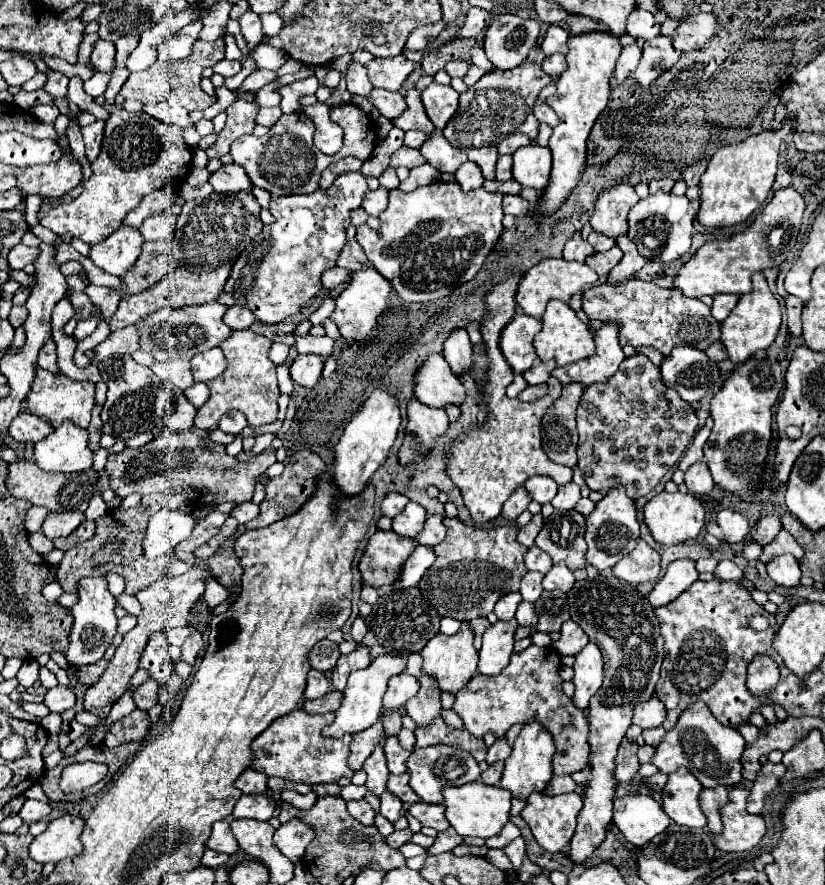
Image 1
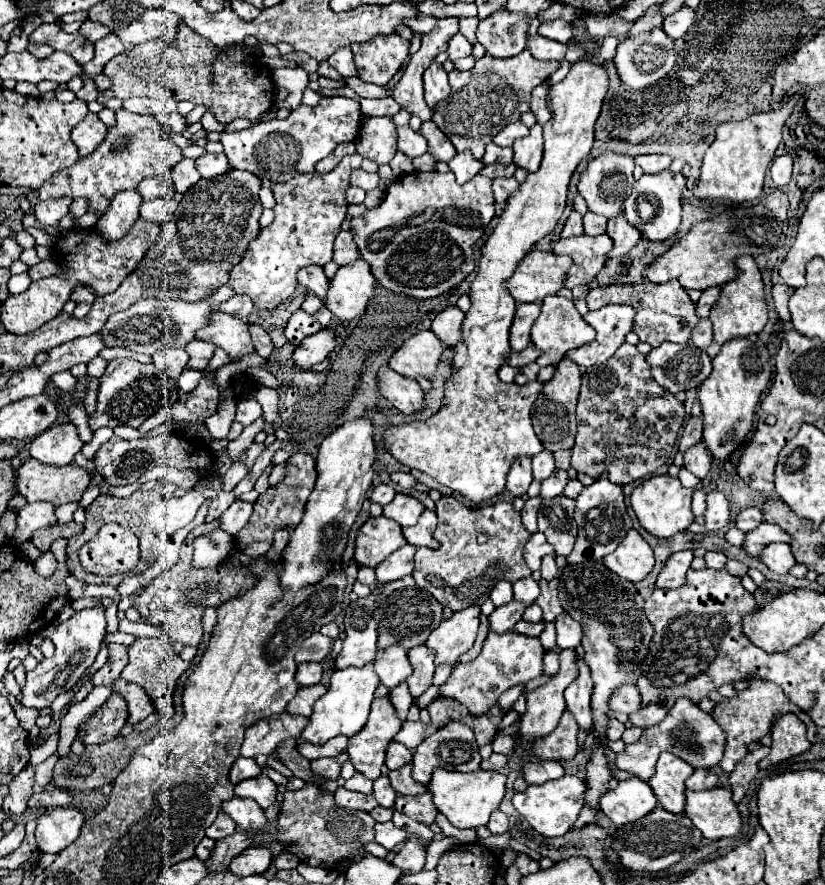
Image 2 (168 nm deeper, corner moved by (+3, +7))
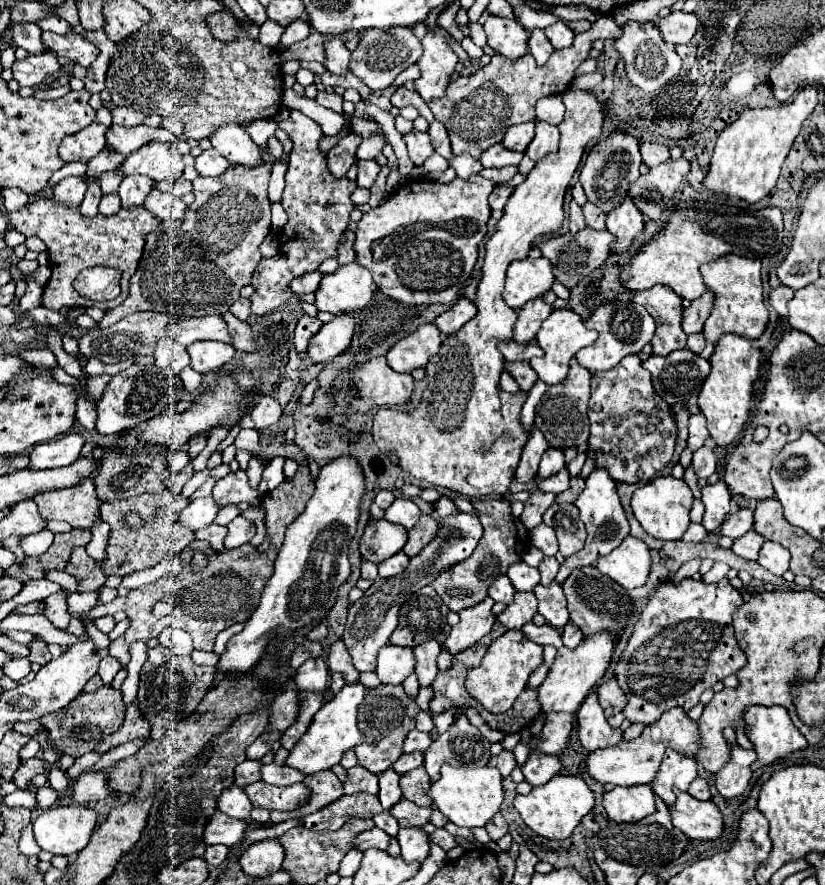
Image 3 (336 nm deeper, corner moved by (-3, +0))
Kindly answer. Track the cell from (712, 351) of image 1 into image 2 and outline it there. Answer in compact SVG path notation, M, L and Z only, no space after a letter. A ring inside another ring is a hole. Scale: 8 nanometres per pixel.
M702 318L698 328L694 328L692 342L694 342L694 346L698 346L702 350L706 350L712 344L712 322L710 322L710 318Z

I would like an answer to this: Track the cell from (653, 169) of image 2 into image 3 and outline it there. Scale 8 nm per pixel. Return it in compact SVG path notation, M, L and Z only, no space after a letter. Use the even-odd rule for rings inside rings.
M644 141L644 143L640 143L640 153L642 153L642 161L648 167L652 167L656 163L662 163L662 159L670 157L668 147L662 145L662 143L656 143L656 141Z

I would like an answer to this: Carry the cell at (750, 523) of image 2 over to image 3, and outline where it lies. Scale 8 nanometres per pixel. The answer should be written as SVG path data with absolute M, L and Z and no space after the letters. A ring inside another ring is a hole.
M738 509L734 513L730 513L724 523L720 525L720 535L726 535L726 537L742 537L746 531L752 529L752 511L750 509Z

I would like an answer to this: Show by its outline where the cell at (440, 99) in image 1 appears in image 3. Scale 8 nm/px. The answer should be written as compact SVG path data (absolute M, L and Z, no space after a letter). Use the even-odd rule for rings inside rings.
M434 27L422 39L424 55L418 63L422 77L418 81L414 81L414 85L426 103L434 97L444 95L444 91L450 83L450 75L454 73L454 67L458 63L458 55L450 49L450 45L446 41L448 37L450 37L448 31Z

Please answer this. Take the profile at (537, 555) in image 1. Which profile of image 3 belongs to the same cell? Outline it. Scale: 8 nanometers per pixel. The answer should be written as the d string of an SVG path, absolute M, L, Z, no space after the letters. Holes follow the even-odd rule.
M540 523L538 527L534 527L530 531L530 543L534 547L538 547L544 555L556 555L558 551L558 541L556 541L556 535L552 531L552 527Z

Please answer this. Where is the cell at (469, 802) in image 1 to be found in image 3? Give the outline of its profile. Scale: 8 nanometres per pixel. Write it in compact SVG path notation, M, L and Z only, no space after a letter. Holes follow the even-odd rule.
M444 765L442 767L442 777L430 785L428 795L436 803L436 807L454 823L460 827L484 827L492 815L498 813L500 803L504 799L502 791L502 775L494 767L452 767Z

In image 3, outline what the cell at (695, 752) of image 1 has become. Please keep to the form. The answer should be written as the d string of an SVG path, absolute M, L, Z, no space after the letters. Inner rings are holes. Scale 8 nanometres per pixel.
M668 709L656 723L646 725L642 735L626 741L622 739L616 745L604 747L604 749L596 749L588 755L586 759L586 771L592 779L600 781L600 783L610 783L610 785L642 785L642 783L650 783L658 771L660 759L664 755L666 747L674 747L684 755L696 755L698 747L700 747L700 739L698 739L698 731L696 731L696 721L688 719L688 715L682 709Z

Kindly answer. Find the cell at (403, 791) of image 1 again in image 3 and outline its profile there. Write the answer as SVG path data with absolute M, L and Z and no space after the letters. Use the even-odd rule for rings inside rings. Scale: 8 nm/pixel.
M416 767L400 777L400 787L402 793L408 801L420 805L420 807L430 807L432 799L428 797L428 787L430 787L430 777L424 767Z

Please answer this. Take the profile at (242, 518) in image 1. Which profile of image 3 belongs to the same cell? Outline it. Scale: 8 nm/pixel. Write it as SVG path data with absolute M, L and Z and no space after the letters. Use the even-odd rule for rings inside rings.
M238 515L236 519L232 519L228 523L228 535L224 539L224 547L226 549L236 549L244 543L250 543L250 539L256 535L256 525L248 519L244 519L242 515Z

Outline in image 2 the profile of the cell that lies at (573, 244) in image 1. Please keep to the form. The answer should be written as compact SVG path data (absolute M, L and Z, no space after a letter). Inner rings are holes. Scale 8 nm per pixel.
M574 210L574 212L570 214L570 218L566 220L566 224L564 224L564 230L562 230L560 238L580 236L580 234L584 234L584 228L582 228L582 216L580 216L580 214Z

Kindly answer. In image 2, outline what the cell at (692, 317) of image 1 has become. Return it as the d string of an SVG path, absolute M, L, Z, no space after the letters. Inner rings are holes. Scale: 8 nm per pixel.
M670 280L666 284L646 282L646 284L596 286L596 288L590 288L586 302L590 310L598 310L600 306L606 306L606 304L630 304L636 310L634 332L638 334L640 342L648 342L652 348L660 346L662 342L686 344L690 340L692 330L700 322L700 316L696 314L696 302L690 300L688 292L680 286L678 280Z

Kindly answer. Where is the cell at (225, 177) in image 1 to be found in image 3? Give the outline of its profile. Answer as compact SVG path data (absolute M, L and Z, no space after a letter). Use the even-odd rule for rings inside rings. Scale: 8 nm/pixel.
M206 149L196 157L196 171L204 177L218 177L228 167L230 167L230 163L214 149Z

